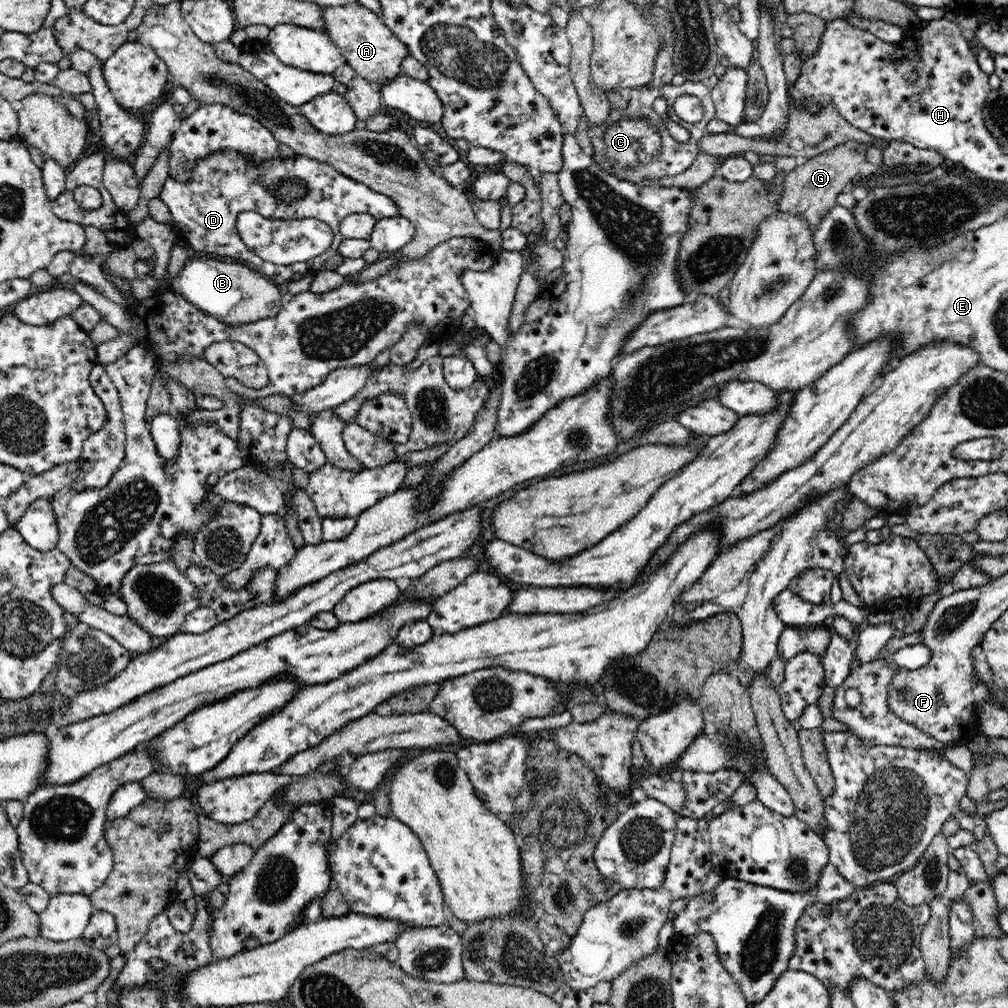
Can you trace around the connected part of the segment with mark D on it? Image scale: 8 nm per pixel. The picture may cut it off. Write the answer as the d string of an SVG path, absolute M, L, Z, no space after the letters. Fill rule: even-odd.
M232 150L212 152L190 168L188 182L168 176L158 198L168 205L175 224L172 230L178 236L177 240L184 240L198 252L229 255L234 260L254 264L268 279L283 285L293 274L306 276L318 273L327 260L338 254L339 244L343 241L339 224L346 216L366 213L377 220L399 216L399 208L391 197L374 192L365 184L338 172L333 166L304 155L291 159L275 156L272 160L255 164L245 154ZM244 211L258 212L264 218L274 220L317 218L330 225L333 232L332 244L326 252L306 262L284 265L265 261L244 244L237 231L237 216Z

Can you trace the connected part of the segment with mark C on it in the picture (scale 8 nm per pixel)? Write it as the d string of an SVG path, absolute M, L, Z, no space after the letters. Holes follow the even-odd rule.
M688 80L678 86L672 85L670 82L660 87L660 97L664 97L667 101L668 117L688 129L689 140L685 142L676 141L668 133L666 126L659 120L660 116L656 113L652 114L652 112L648 112L648 120L644 118L644 115L624 116L622 122L620 122L620 118L622 118L620 110L611 108L610 116L608 116L605 126L596 127L591 122L588 122L588 133L590 133L590 138L592 138L592 146L594 146L592 159L602 163L605 169L620 177L620 180L644 185L648 177L655 179L656 177L676 176L690 167L701 153L697 142L708 134L706 125L715 118L715 104L712 101L712 94L707 83ZM684 94L696 96L703 104L703 117L696 124L684 122L674 112L674 101Z

